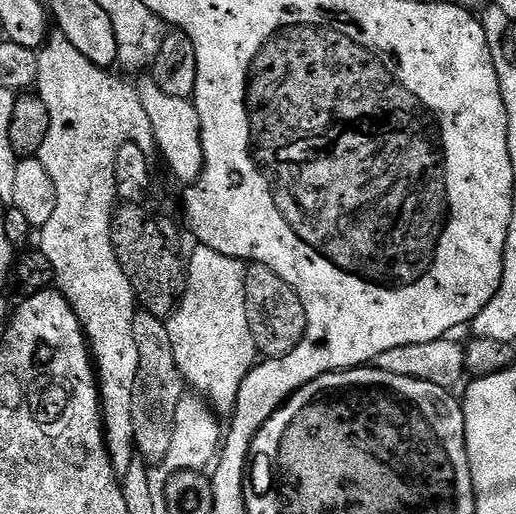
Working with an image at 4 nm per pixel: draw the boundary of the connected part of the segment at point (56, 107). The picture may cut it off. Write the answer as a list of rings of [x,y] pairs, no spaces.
[[[55,33],[48,38],[38,52],[39,56],[39,82],[37,84],[37,94],[43,100],[43,104],[49,109],[49,137],[45,141],[45,145],[41,145],[38,158],[41,165],[45,165],[45,173],[49,173],[49,177],[53,177],[53,189],[57,189],[57,209],[53,209],[53,217],[49,217],[49,221],[41,228],[43,235],[43,243],[41,250],[45,253],[45,257],[49,257],[49,265],[55,274],[53,283],[68,301],[71,307],[77,313],[77,317],[83,326],[83,332],[87,334],[87,346],[91,348],[91,357],[95,373],[99,381],[99,406],[103,410],[103,434],[107,441],[107,456],[111,459],[111,468],[115,471],[116,476],[123,476],[125,469],[129,469],[131,460],[136,458],[135,438],[133,437],[133,381],[137,381],[137,341],[133,341],[133,317],[137,310],[137,300],[133,293],[133,285],[129,285],[129,277],[125,277],[125,273],[121,269],[121,265],[115,256],[113,249],[113,241],[111,240],[111,219],[115,215],[117,206],[117,196],[115,194],[115,182],[113,181],[113,165],[117,165],[117,149],[121,149],[121,145],[126,143],[137,143],[139,148],[145,152],[148,157],[156,154],[157,148],[155,138],[153,137],[153,129],[149,125],[149,117],[145,117],[145,109],[139,100],[139,92],[134,86],[131,87],[123,79],[118,79],[113,73],[105,73],[105,71],[90,61],[86,60],[76,49],[70,45],[69,41],[61,34]]]

